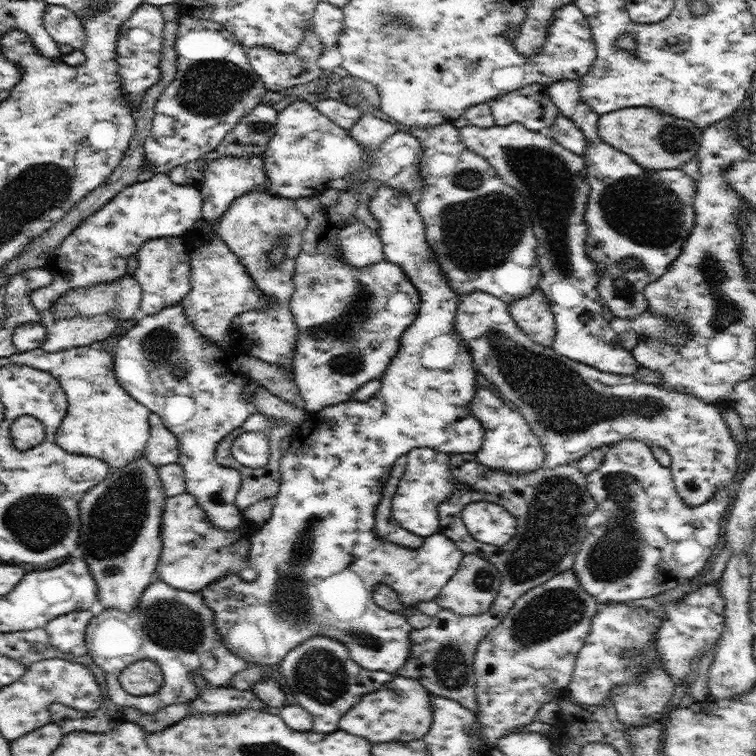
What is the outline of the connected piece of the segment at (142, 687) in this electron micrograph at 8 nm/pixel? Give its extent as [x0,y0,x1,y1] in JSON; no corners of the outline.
[119,659,165,697]

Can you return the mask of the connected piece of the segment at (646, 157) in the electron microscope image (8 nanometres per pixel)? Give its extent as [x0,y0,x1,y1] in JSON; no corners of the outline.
[598,108,704,170]

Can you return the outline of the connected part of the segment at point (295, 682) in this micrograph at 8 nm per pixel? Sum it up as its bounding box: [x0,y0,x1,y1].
[280,636,394,733]

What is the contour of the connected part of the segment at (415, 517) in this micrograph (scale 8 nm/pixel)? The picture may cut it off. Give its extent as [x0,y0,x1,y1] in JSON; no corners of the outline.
[391,448,457,537]

